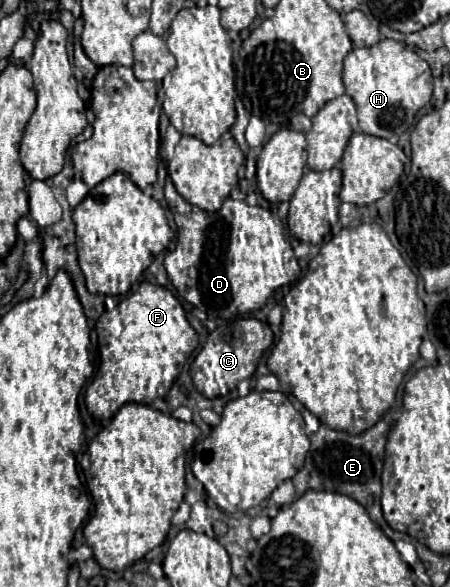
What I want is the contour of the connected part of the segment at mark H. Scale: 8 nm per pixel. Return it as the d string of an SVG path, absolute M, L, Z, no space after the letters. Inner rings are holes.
M381 40L371 48L353 48L343 62L343 82L359 112L359 128L365 134L395 140L407 132L415 114L431 100L433 76L429 64L397 40Z

